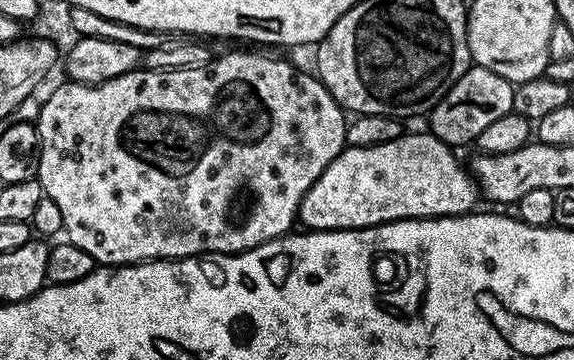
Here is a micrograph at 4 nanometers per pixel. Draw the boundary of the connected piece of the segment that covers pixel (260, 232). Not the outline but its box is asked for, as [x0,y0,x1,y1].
[35,49,347,267]

